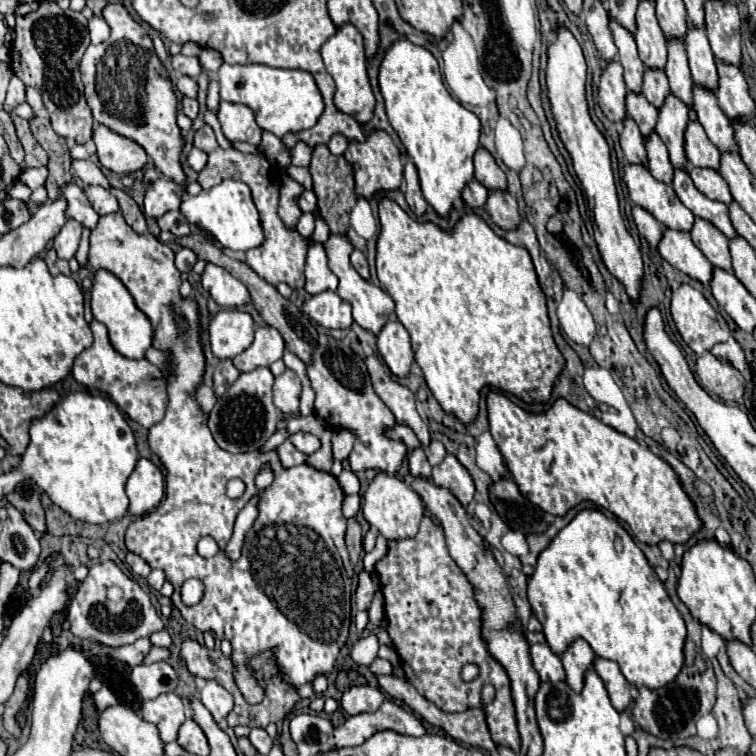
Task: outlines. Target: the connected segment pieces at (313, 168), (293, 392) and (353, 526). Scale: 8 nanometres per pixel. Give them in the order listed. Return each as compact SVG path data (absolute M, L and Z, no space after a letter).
M317 144L311 154L309 172L313 178L313 192L319 200L319 210L323 220L329 224L331 232L345 234L349 230L349 214L357 202L355 196L355 184L353 184L353 168L343 156L335 156L329 152L325 144Z
M285 370L281 376L275 378L273 386L275 406L283 414L297 414L299 412L299 396L301 396L301 380L293 370Z
M355 518L347 520L345 542L347 542L347 550L351 554L351 564L357 564L361 560L361 552L363 552L363 534L361 534L361 528Z

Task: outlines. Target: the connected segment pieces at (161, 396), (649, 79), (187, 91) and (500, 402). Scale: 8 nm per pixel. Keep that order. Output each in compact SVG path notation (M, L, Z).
M93 320L89 326L95 342L91 348L83 350L75 358L71 370L75 380L87 386L89 390L99 390L105 396L109 396L131 420L139 422L145 428L151 428L153 424L161 422L165 416L165 408L169 404L167 378L163 376L163 372L157 366L153 366L149 360L129 360L119 352L115 352L115 348L109 342L107 328L101 322Z
M645 70L643 96L655 108L663 106L663 100L669 96L669 82L667 82L667 76L665 76L663 70Z
M181 76L181 78L177 80L177 90L179 90L181 94L189 96L189 98L195 98L195 96L197 96L197 82L195 82L193 78L189 78L189 76Z
M489 392L487 414L489 430L497 442L497 448L503 454L503 462L509 474L513 476L523 496L527 496L541 510L553 516L563 516L567 510L587 500L627 522L635 538L645 544L657 544L661 540L669 540L673 544L687 542L689 536L701 528L701 520L695 512L693 502L683 492L673 468L663 458L655 456L647 446L641 446L637 440L603 424L599 418L575 408L567 400L557 398L547 412L531 414L521 406L513 404L505 394Z

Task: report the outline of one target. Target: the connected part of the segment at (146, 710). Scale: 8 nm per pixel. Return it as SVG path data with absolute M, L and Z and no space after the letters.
M167 692L153 700L145 700L141 714L147 722L153 722L159 728L161 740L165 744L177 740L177 730L185 722L185 706L175 692Z

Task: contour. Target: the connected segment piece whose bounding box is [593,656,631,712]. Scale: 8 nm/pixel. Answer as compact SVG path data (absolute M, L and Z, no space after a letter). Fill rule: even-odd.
M597 656L593 660L593 668L601 676L601 680L603 680L603 684L607 688L607 692L609 692L613 708L617 712L623 712L629 706L631 694L629 694L629 682L621 674L619 666L615 662L611 662L611 660L605 660L605 658Z

